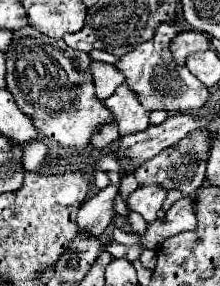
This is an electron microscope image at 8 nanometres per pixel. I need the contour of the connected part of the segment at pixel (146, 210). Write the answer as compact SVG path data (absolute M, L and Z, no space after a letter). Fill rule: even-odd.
M139 186L135 192L129 194L127 208L131 212L141 214L151 224L157 220L157 212L161 210L165 196L167 196L167 192L159 186Z

